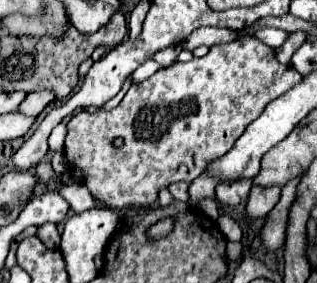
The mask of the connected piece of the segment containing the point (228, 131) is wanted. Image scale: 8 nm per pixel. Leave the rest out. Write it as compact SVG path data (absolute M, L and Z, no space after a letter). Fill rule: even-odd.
M245 36L245 38L239 38L239 40L233 40L229 44L219 44L219 46L211 46L209 54L203 56L203 58L193 58L189 62L177 62L177 64L171 64L163 70L159 70L159 74L153 74L149 80L141 82L141 84L133 84L129 88L129 92L125 94L125 98L121 100L121 104L109 112L105 110L99 110L95 114L89 114L89 112L81 112L77 116L73 116L67 124L67 160L69 160L69 168L79 168L83 170L85 174L85 186L89 188L91 196L105 202L109 208L131 208L131 206L151 206L155 200L157 200L157 190L161 186L169 186L173 182L191 182L195 180L205 168L209 162L221 158L225 152L228 152L236 142L236 140L243 134L245 128L260 116L269 102L279 97L279 94L285 94L295 82L299 82L301 74L295 74L295 70L291 70L291 66L283 66L279 62L275 62L275 50L265 46L263 42L251 38L251 36ZM115 138L123 138L123 146L121 148L115 148L113 146L113 140Z

